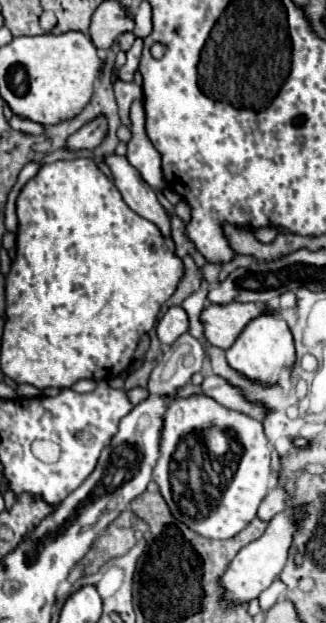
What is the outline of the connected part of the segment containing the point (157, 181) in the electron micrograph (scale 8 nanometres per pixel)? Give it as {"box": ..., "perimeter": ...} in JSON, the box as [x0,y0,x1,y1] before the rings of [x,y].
{"box":[127,99,165,191],"perimeter":[[[135,99],[131,103],[129,119],[131,119],[133,137],[127,143],[127,161],[141,173],[147,185],[151,185],[155,191],[163,189],[165,181],[161,173],[161,155],[145,135],[145,111],[141,99]]]}

